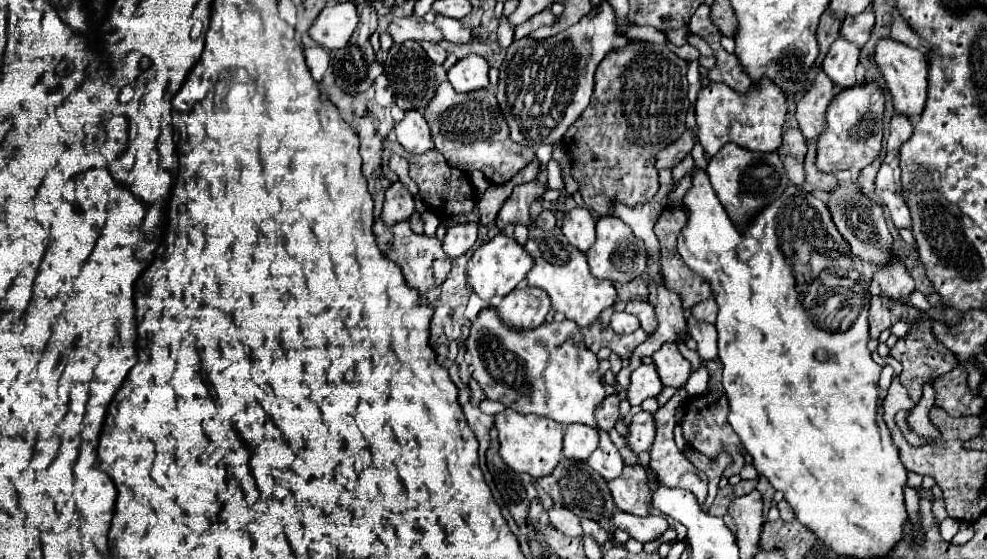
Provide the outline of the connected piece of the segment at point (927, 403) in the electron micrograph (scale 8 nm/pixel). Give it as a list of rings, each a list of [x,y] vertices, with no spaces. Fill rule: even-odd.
[[[927,380],[923,384],[923,398],[919,400],[919,404],[915,408],[909,410],[909,426],[915,430],[917,436],[923,436],[929,444],[933,440],[937,440],[937,430],[931,426],[929,422],[929,408],[935,402],[935,388],[933,388],[933,380]]]

